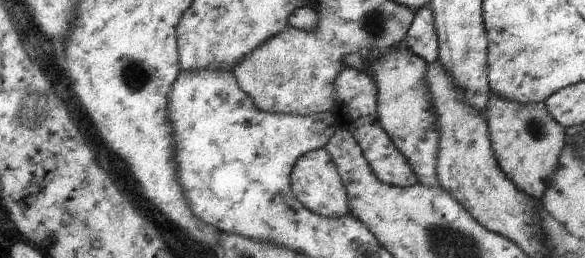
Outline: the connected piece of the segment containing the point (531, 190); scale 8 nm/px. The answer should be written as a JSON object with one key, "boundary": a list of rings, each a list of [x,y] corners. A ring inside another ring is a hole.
{"boundary":[[[490,92],[486,108],[489,139],[498,166],[521,191],[540,200],[568,138],[565,127],[551,117],[542,101],[520,104]]]}

